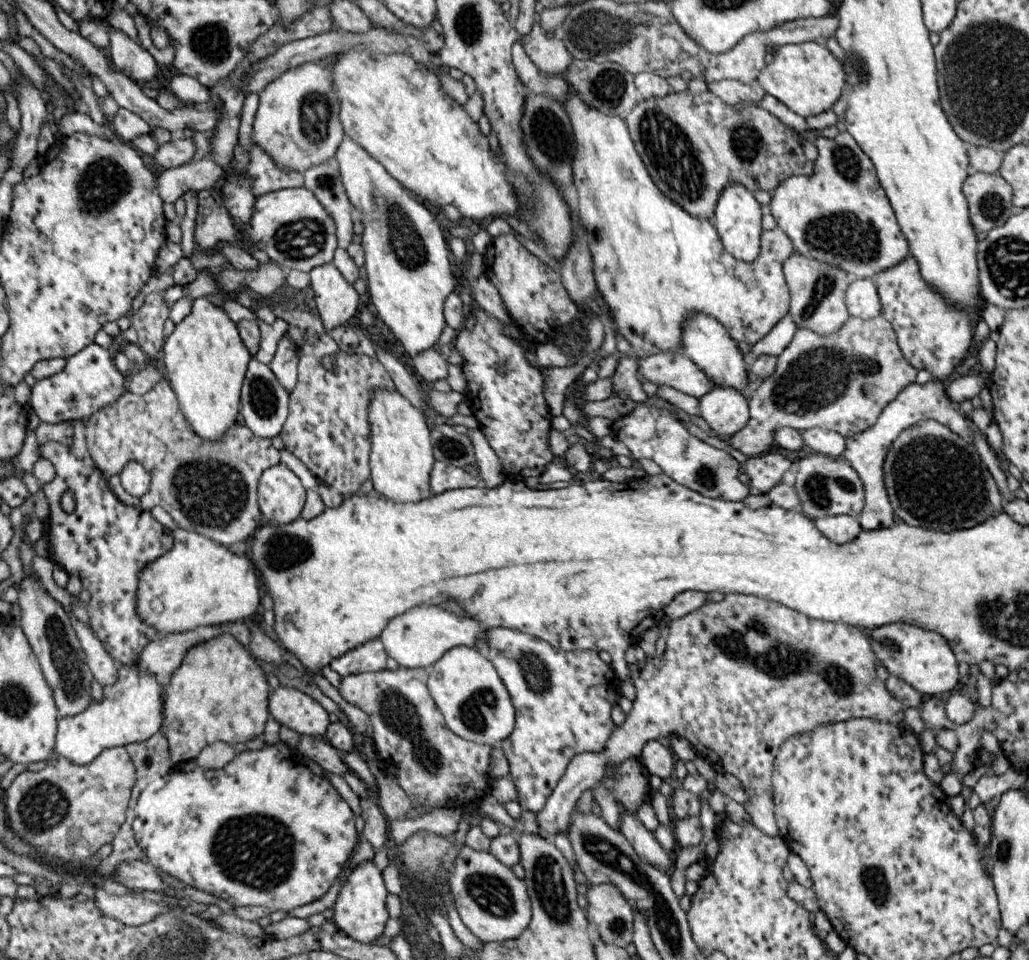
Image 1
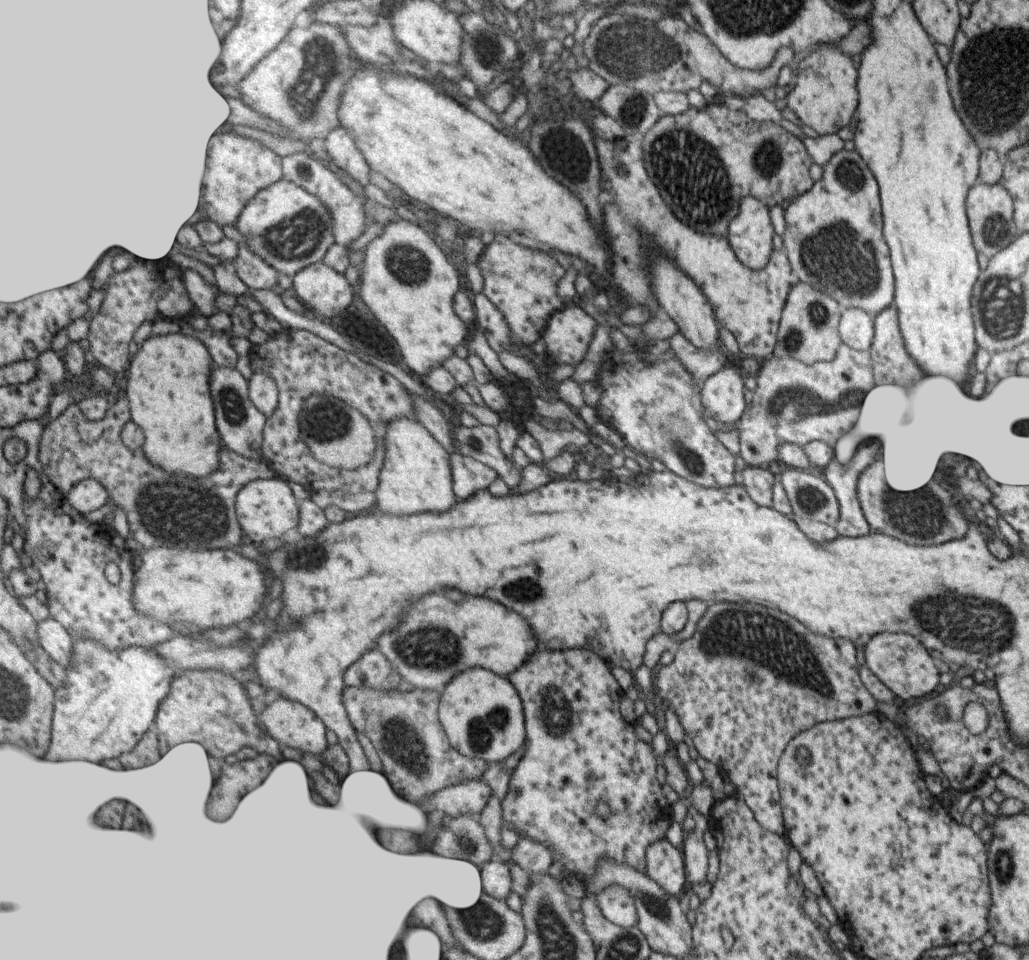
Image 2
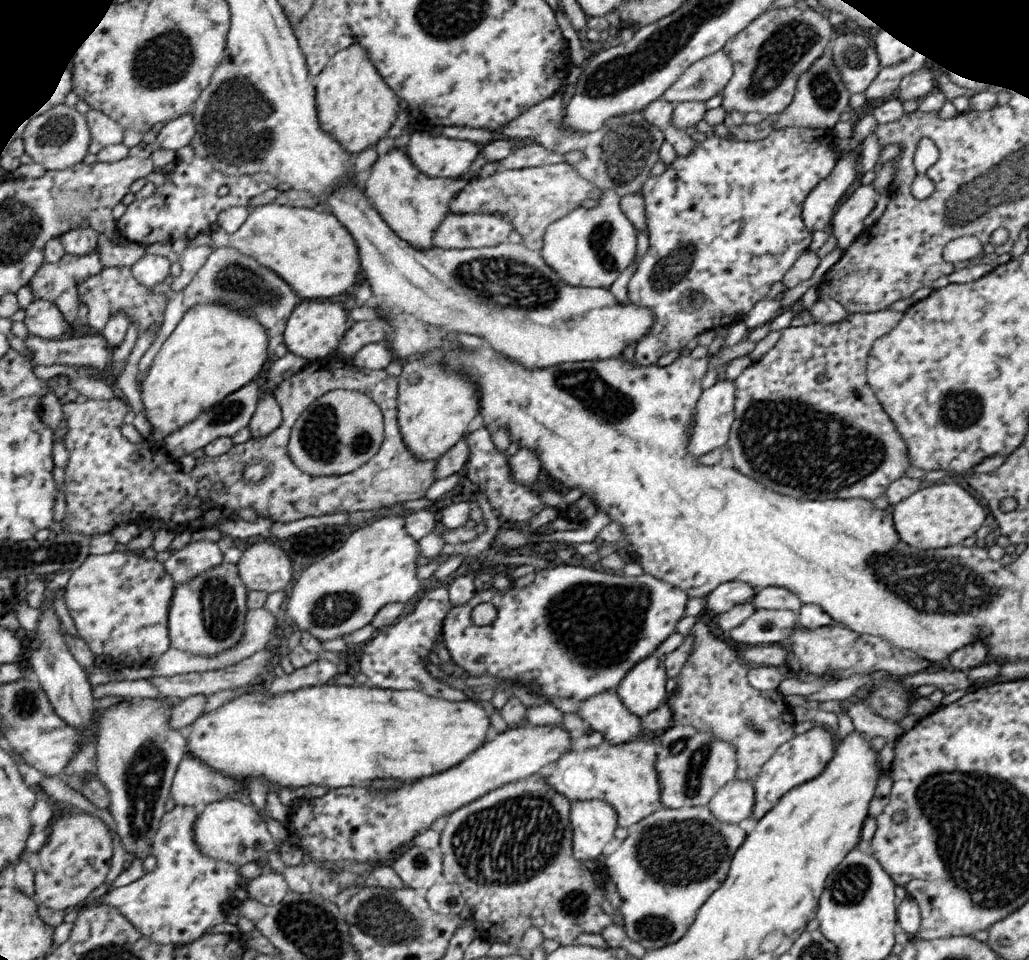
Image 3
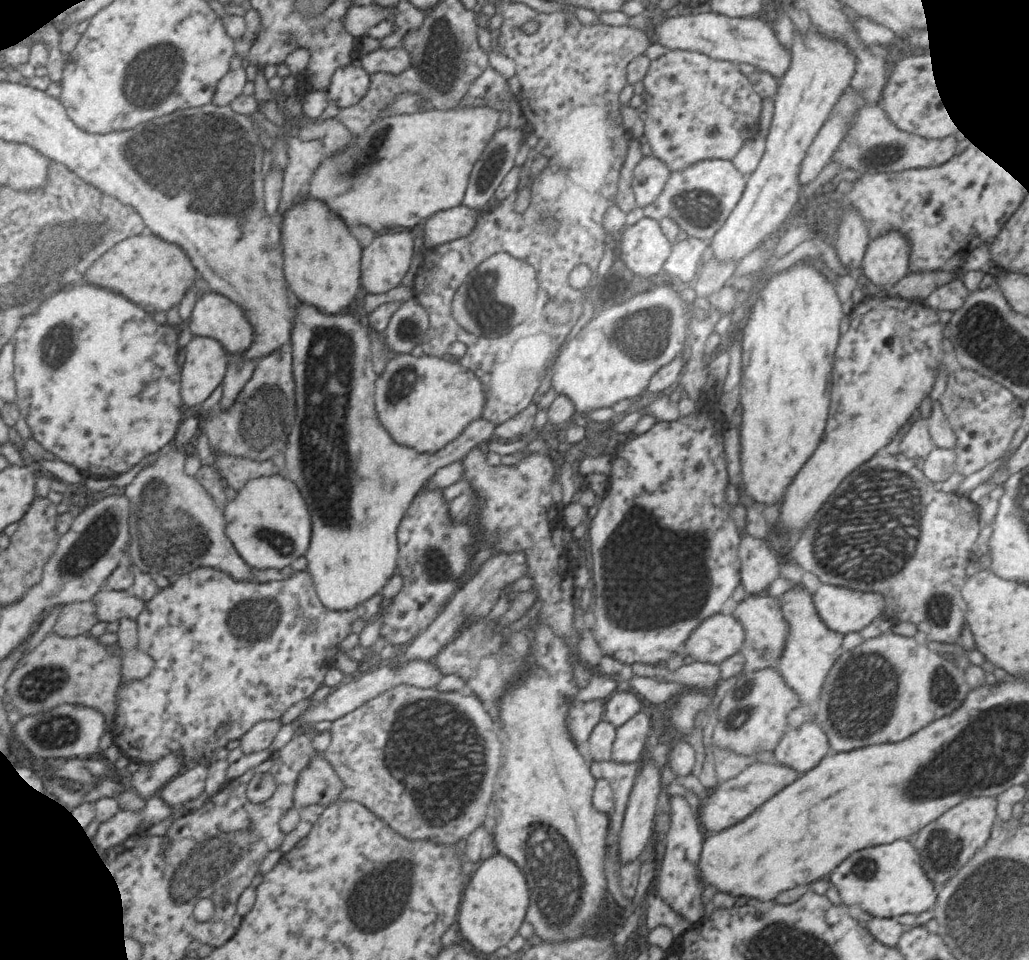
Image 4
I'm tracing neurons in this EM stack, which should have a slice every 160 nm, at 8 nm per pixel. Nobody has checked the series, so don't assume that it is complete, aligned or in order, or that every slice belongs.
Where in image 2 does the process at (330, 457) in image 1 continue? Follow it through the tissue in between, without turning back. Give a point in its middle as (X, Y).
(306, 366)

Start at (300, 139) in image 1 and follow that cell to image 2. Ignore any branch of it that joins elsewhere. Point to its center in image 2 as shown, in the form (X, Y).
(296, 88)

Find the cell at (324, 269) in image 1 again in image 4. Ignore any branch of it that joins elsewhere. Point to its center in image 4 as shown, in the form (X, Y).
(643, 249)

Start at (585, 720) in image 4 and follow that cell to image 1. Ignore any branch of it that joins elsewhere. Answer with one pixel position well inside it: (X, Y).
(766, 470)

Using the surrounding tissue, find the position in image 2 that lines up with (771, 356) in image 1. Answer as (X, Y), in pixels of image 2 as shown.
(764, 363)

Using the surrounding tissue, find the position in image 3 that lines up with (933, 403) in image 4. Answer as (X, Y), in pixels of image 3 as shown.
(380, 885)

